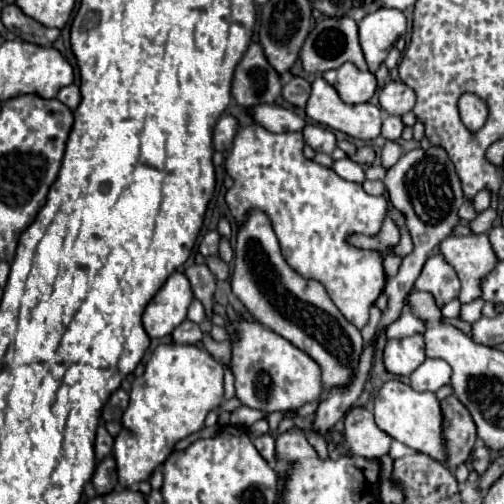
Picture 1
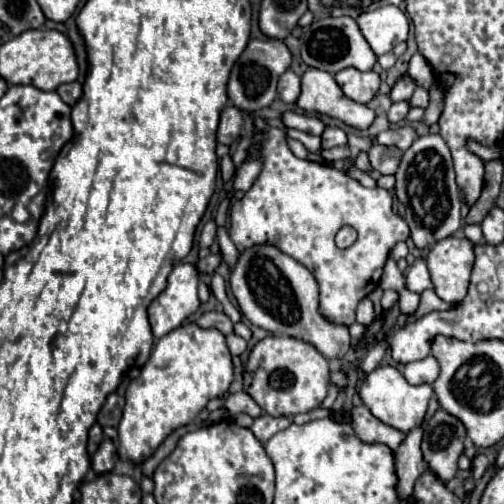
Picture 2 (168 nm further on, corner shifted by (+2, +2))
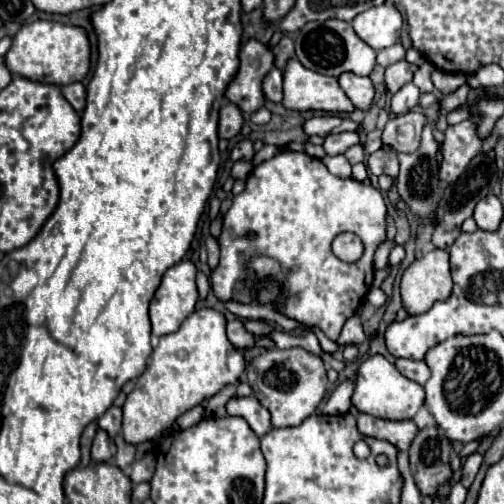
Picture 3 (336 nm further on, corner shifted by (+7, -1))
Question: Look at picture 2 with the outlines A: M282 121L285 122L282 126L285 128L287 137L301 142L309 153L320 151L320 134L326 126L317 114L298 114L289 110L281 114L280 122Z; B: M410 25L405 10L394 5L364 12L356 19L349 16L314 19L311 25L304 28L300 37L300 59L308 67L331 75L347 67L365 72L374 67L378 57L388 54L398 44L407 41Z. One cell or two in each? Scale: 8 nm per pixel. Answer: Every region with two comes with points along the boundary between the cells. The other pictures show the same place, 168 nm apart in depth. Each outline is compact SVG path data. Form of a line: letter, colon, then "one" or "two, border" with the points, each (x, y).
A: two, border (285, 129), (296, 128), (319, 136)
B: two, border (356, 19), (360, 33), (377, 57)

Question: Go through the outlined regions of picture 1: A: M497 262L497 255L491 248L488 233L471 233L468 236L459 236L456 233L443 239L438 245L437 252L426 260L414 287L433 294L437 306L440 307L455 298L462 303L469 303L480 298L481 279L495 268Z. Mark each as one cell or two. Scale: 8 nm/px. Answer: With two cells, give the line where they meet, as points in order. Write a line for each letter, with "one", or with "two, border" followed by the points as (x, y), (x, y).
A: two, border (437, 252), (458, 277), (458, 298)

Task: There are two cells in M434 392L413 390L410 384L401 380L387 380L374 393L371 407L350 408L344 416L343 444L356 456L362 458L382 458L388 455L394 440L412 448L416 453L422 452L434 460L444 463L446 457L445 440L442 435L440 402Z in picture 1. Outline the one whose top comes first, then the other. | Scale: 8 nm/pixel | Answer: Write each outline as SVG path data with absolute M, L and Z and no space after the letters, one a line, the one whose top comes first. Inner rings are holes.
M387 380L374 393L371 408L374 411L375 424L391 438L412 448L416 453L422 452L434 460L444 463L446 457L445 440L442 435L442 421L440 402L434 392L419 392L413 390L410 384L403 384L401 380Z
M350 408L344 419L342 442L352 454L378 459L388 455L394 439L375 424L373 408Z

